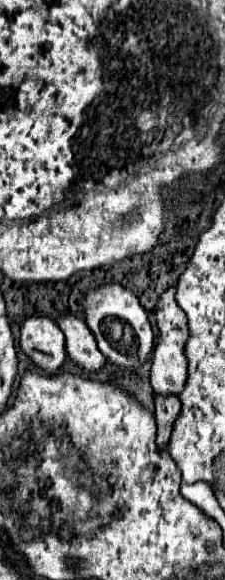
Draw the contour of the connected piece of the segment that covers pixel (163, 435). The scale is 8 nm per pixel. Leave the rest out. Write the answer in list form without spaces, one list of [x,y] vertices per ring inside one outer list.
[[[154,394],[154,414],[156,414],[156,424],[158,424],[158,438],[156,444],[160,448],[168,446],[172,424],[178,418],[180,412],[180,400],[178,396],[156,396]]]

